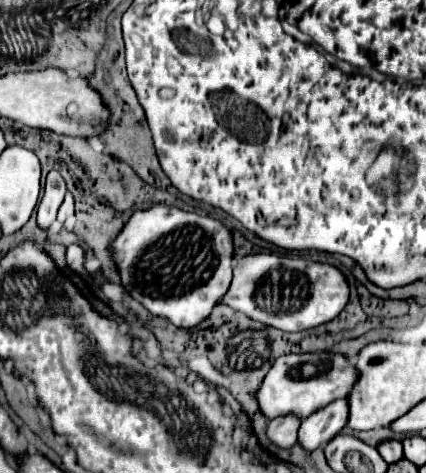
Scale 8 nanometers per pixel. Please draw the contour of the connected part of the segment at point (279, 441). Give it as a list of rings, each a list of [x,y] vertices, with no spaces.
[[[294,415],[278,417],[268,423],[268,441],[280,449],[290,449],[296,443],[296,433],[300,427],[300,419],[294,419]]]

